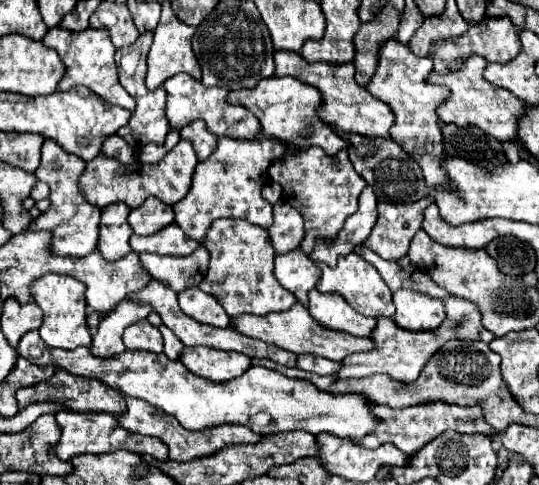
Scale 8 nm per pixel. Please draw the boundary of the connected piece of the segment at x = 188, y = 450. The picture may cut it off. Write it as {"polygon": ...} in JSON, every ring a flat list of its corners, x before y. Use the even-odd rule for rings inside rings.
{"polygon":[[126,398,126,412,120,414,118,422,120,422,120,426,124,426,124,430,128,430,132,434,160,438,168,446,168,458,176,460,176,462,190,462,192,458,202,458,202,456,214,454,216,450,220,450,224,446,232,446,236,442,252,444,252,442,260,440,260,436,254,434,252,430,248,430,246,426,212,426,208,430,198,430,198,432,184,430,176,422,176,418,168,418,168,414,164,414,164,410,156,410,156,406,148,406,148,402,140,402,136,398]]}

